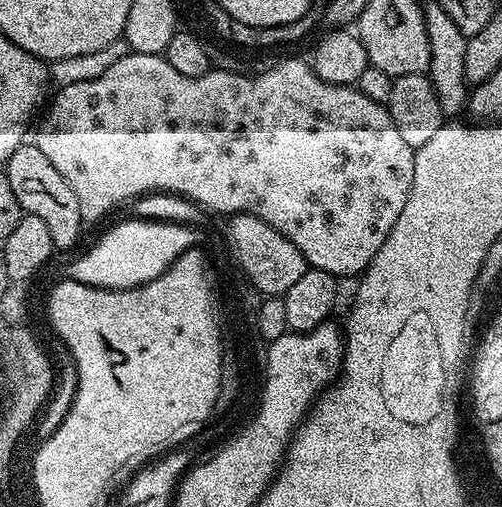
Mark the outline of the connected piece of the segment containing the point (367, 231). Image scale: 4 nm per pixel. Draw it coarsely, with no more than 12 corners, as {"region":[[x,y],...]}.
{"region":[[124,54],[35,144],[86,223],[150,192],[360,276],[415,150],[289,58]]}

